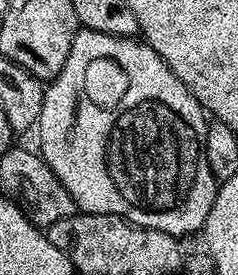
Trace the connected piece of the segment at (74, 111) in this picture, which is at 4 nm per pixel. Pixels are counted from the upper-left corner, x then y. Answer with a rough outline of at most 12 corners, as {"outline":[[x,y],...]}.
{"outline":[[81,28],[40,156],[81,212],[178,238],[219,182],[205,109],[141,38]]}

